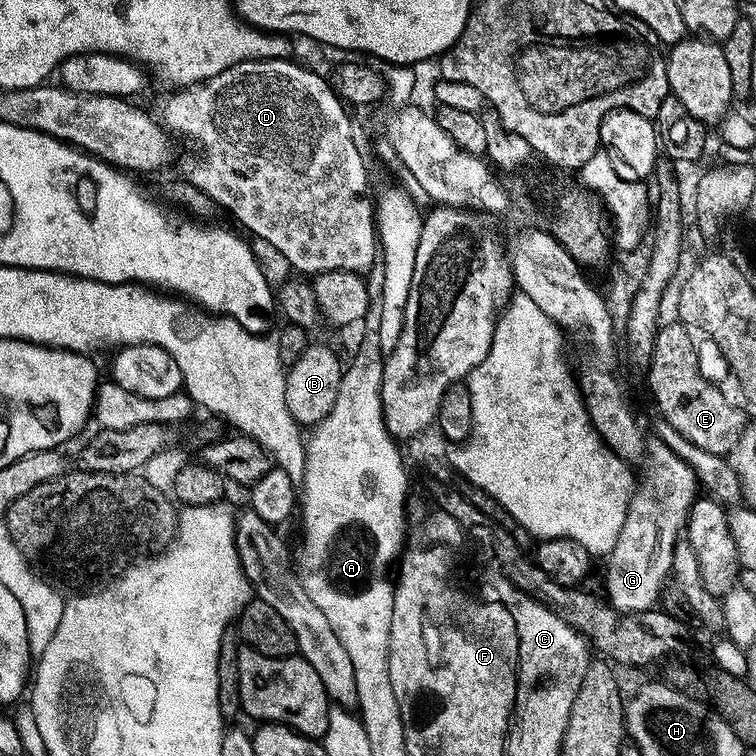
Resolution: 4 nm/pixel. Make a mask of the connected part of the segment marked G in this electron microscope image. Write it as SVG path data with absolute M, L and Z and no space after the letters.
M654 438L645 443L645 454L642 458L645 463L642 472L642 486L637 489L629 504L629 512L623 523L622 532L618 534L618 542L607 557L608 563L608 593L607 599L613 608L621 614L635 614L646 612L657 607L660 600L660 591L664 583L673 575L672 559L675 548L682 536L682 529L688 519L688 512L698 499L699 481L693 468L681 460L663 442Z

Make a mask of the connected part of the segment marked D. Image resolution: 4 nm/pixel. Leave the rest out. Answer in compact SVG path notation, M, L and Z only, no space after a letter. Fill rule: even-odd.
M292 58L283 60L247 60L238 62L222 74L204 80L201 84L191 85L175 93L158 111L158 119L173 137L185 136L194 147L200 151L200 157L188 168L187 183L192 184L202 194L206 194L209 201L215 205L225 204L236 215L237 220L260 240L265 240L286 263L300 272L358 272L368 274L372 263L378 260L378 229L376 227L376 206L374 196L368 193L368 168L364 165L364 156L356 145L356 128L348 117L349 109L336 94L335 87L328 84L316 72L295 64Z

